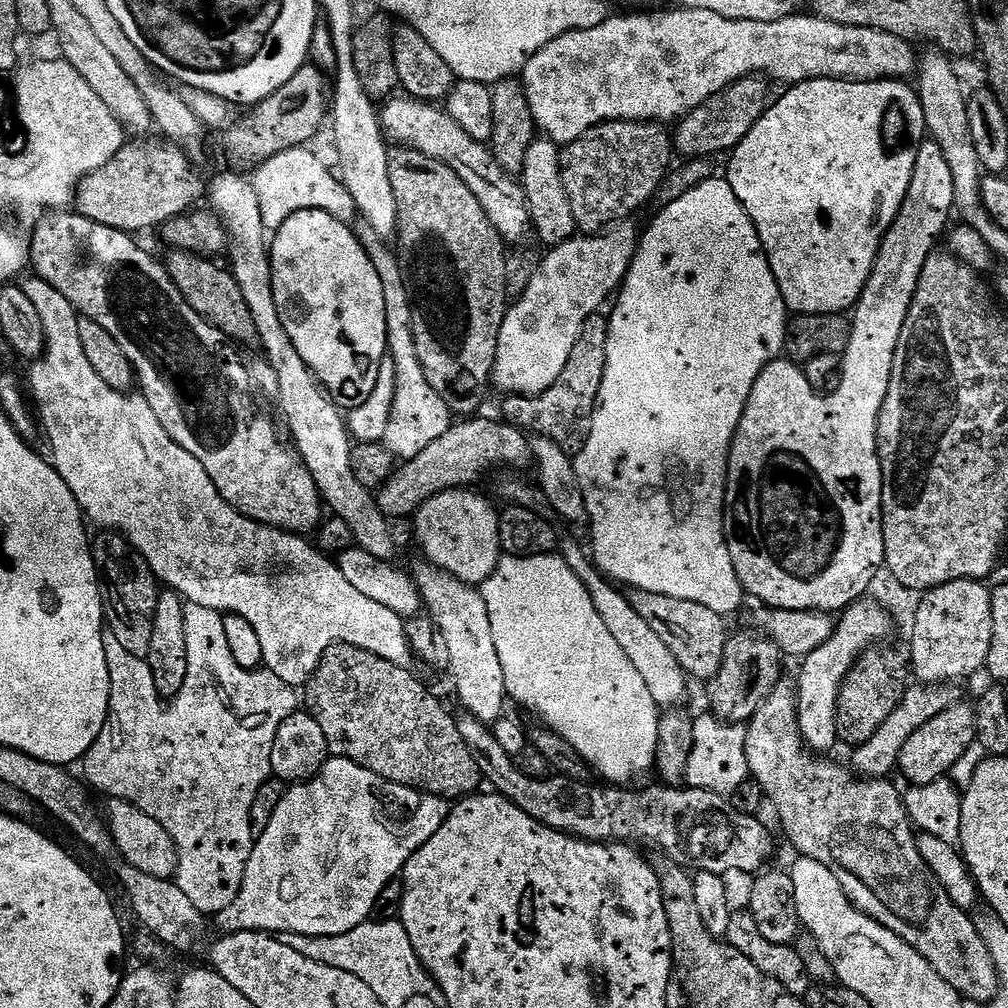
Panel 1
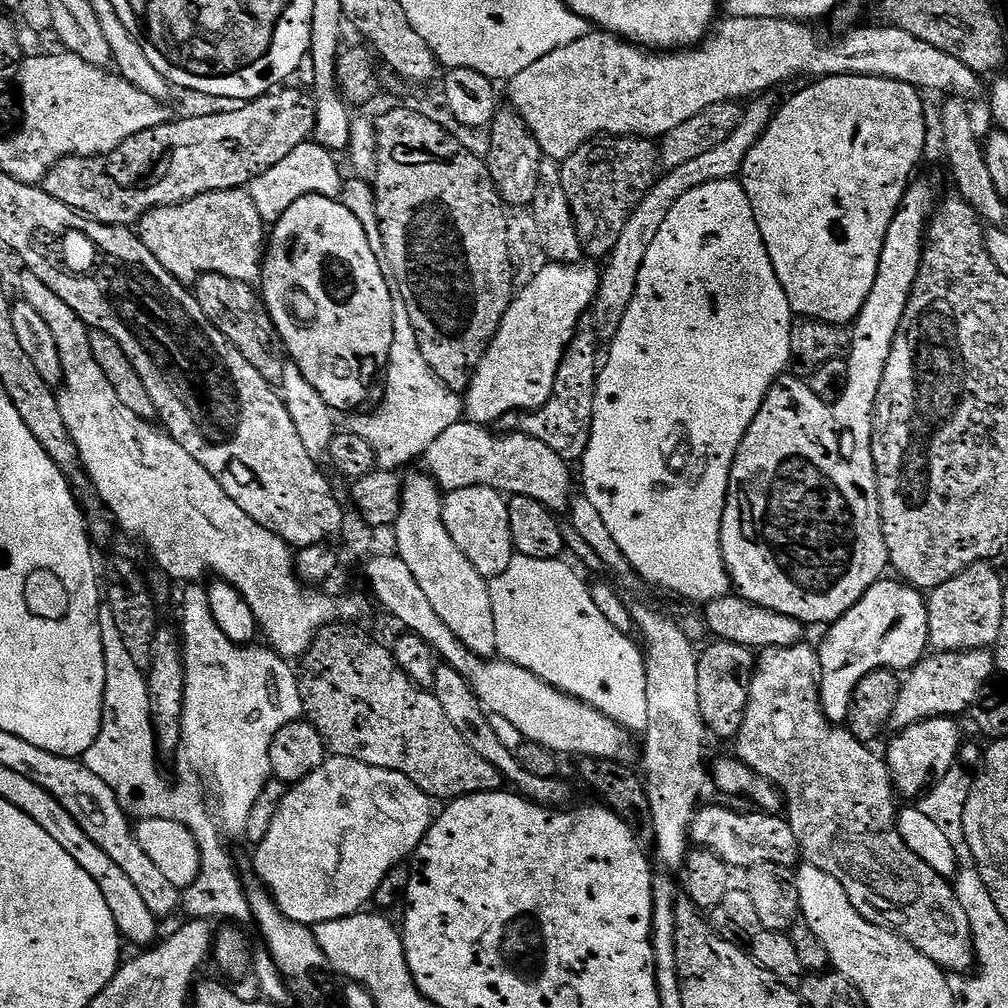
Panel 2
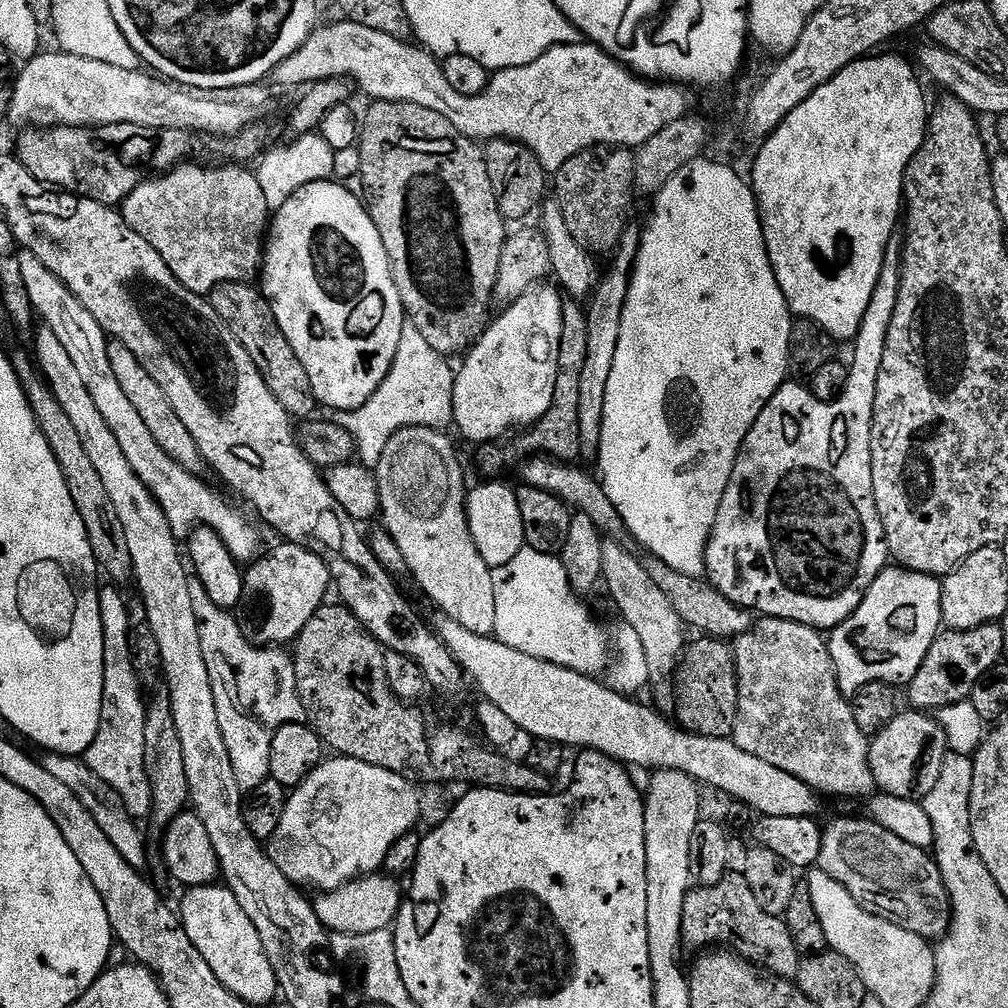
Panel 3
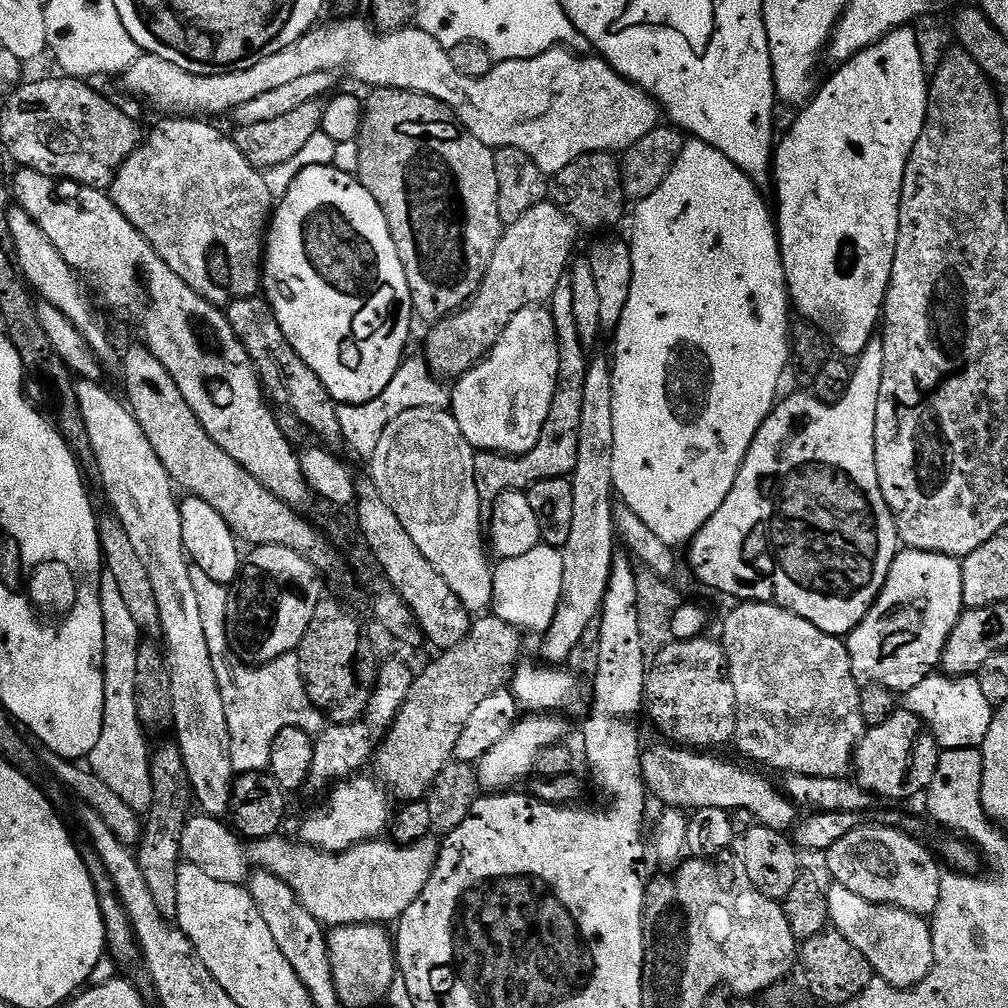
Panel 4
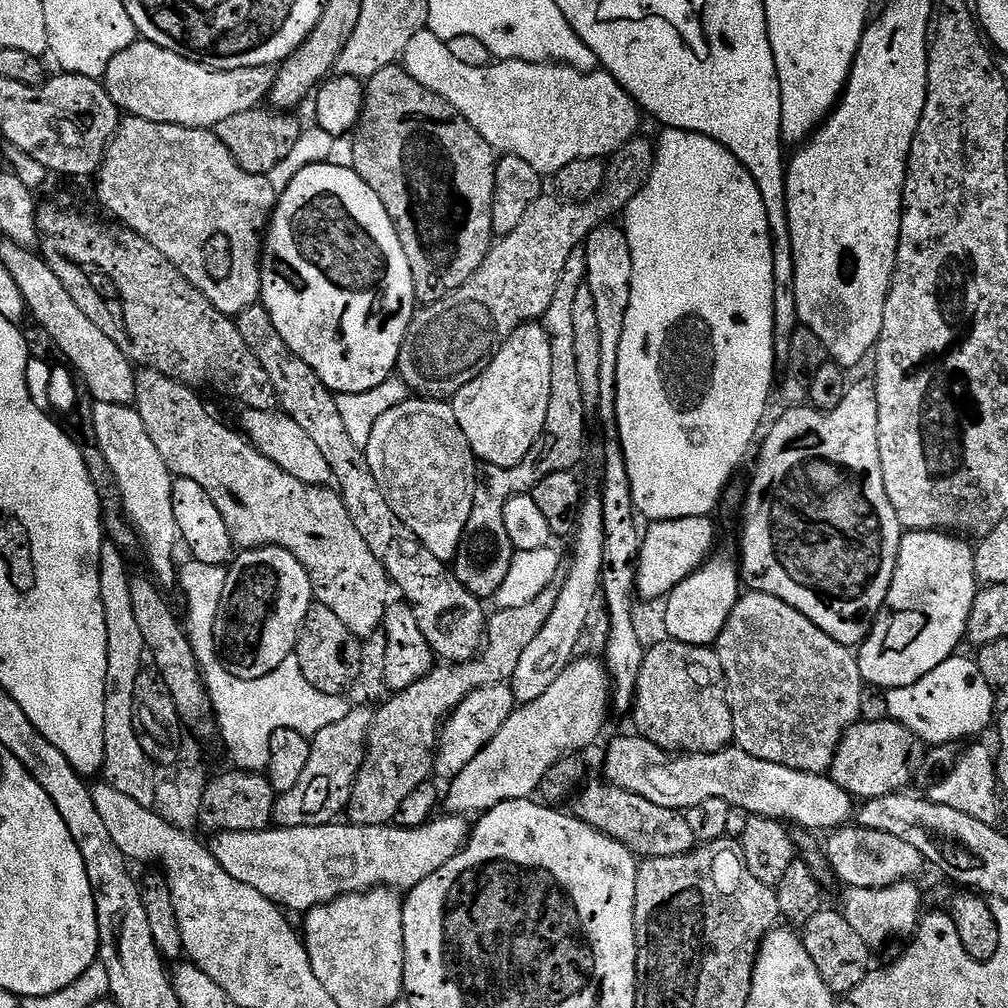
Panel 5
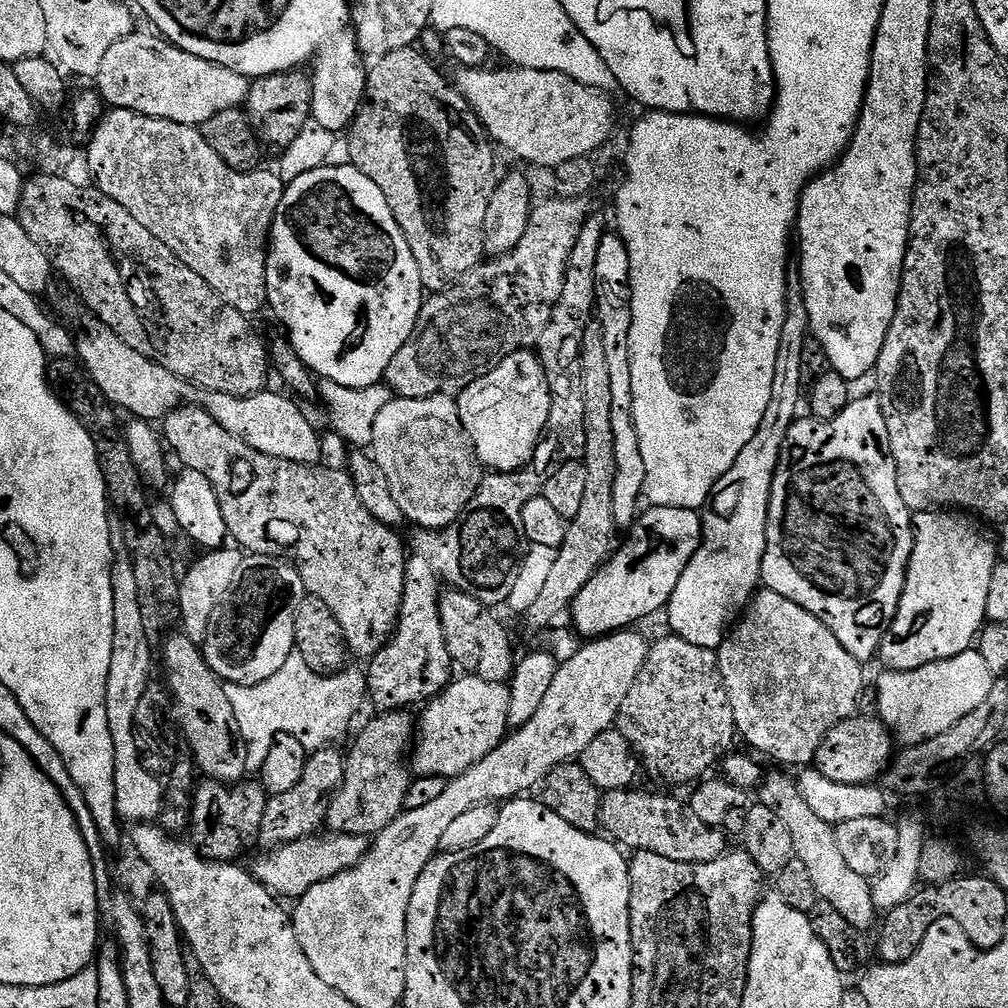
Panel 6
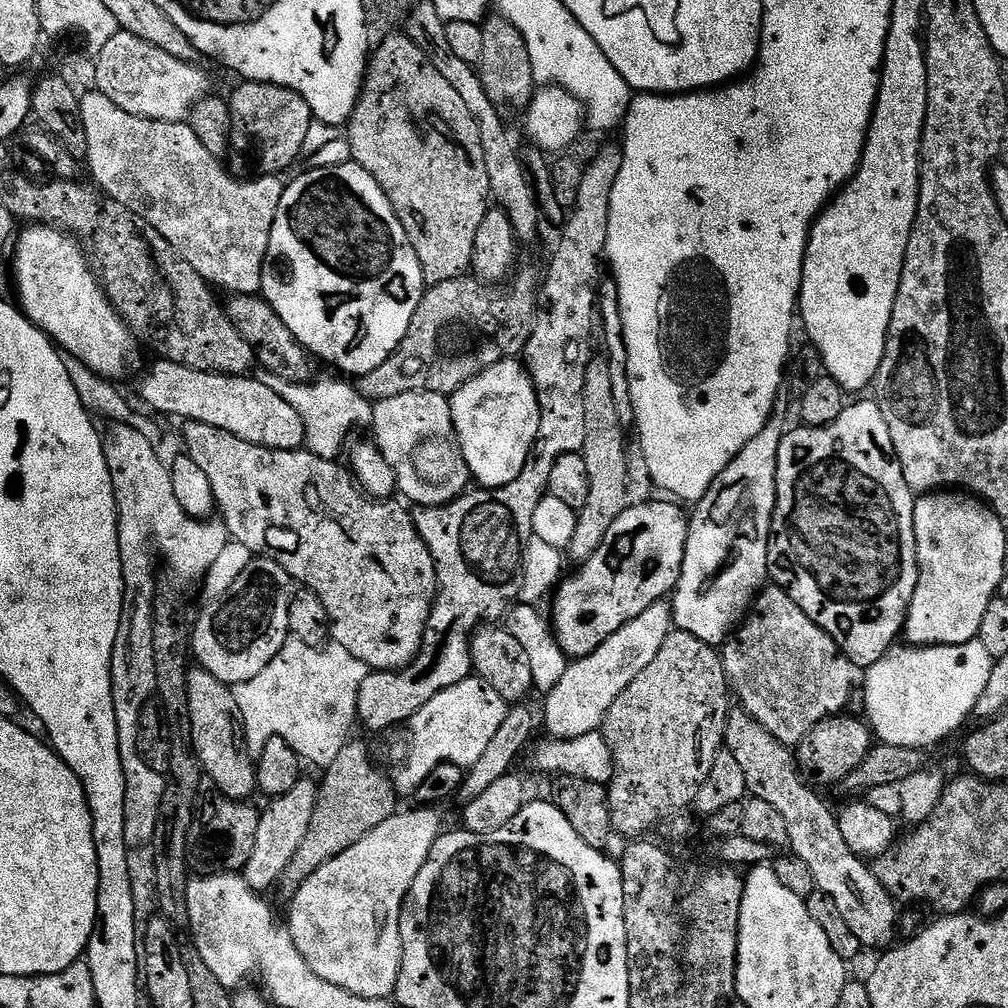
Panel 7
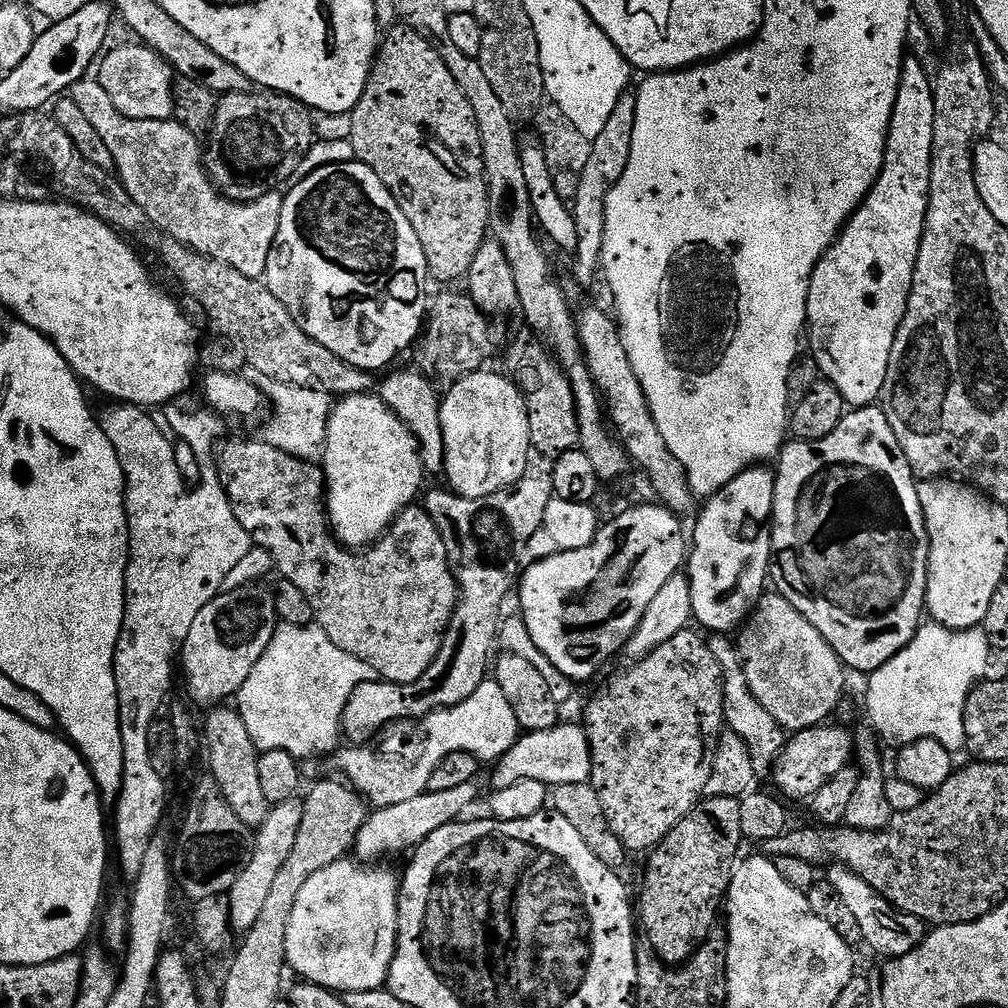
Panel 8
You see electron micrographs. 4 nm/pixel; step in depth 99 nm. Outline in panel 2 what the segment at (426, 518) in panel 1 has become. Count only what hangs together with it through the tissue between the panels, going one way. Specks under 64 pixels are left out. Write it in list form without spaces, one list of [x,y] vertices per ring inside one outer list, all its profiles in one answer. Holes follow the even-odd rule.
[[[466,486],[462,490],[454,490],[443,497],[443,518],[449,536],[457,543],[466,558],[470,560],[478,574],[491,578],[500,576],[514,559],[512,543],[512,519],[508,513],[508,500],[501,493],[486,486]]]

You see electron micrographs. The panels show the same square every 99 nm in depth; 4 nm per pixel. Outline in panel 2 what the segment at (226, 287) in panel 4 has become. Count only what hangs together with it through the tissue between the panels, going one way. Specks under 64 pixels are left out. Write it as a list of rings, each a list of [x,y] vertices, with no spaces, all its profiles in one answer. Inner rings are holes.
[[[244,188],[206,192],[171,207],[151,208],[138,222],[138,235],[146,250],[150,250],[150,254],[162,262],[165,270],[181,282],[195,282],[207,272],[238,278],[251,285],[261,279],[266,251],[266,225],[258,214],[258,206],[254,206],[251,191]]]

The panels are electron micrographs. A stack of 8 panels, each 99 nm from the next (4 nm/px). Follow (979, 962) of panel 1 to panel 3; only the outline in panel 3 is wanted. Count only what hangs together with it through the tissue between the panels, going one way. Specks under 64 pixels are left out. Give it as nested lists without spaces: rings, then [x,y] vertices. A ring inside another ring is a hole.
[[[763,617],[750,631],[733,641],[740,715],[731,739],[746,750],[746,754],[754,754],[754,758],[762,758],[762,762],[770,762],[770,766],[794,774],[817,794],[868,798],[876,788],[868,757],[870,740],[858,730],[858,722],[854,722],[849,697],[840,693],[827,639],[821,636],[817,629],[793,620]],[[871,818],[863,819],[836,820],[828,826],[825,825],[818,867],[830,874],[830,878],[837,880],[861,904],[877,913],[899,918],[909,930],[917,932],[923,940],[936,942],[947,936],[948,929],[952,926],[952,900],[948,897],[935,859],[925,849],[911,846],[910,842],[903,842],[898,834],[892,834],[890,830],[878,826]]]

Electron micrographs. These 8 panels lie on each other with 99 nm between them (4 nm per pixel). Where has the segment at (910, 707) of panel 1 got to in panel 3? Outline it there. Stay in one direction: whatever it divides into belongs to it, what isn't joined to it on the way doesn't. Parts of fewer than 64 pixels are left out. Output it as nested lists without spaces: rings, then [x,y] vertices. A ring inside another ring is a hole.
[[[999,623],[983,624],[974,630],[954,632],[941,631],[930,646],[918,674],[907,684],[908,700],[916,710],[943,710],[953,704],[965,703],[971,697],[976,683],[988,673],[995,664],[1001,663],[1000,656],[1006,651]]]

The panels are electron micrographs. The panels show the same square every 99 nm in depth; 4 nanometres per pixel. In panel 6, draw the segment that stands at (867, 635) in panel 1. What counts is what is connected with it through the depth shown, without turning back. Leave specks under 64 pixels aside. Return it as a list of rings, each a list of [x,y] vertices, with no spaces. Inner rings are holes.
[[[933,510],[930,512],[918,512],[912,517],[912,553],[908,563],[908,577],[902,590],[900,605],[896,611],[896,617],[891,626],[888,627],[888,633],[882,638],[880,651],[878,653],[879,663],[884,663],[883,667],[890,672],[909,672],[918,670],[935,660],[945,660],[954,658],[958,654],[969,651],[977,643],[981,628],[986,624],[986,598],[990,595],[990,574],[998,563],[998,548],[995,543],[992,544],[971,524],[973,521],[967,515],[957,514],[952,510]]]

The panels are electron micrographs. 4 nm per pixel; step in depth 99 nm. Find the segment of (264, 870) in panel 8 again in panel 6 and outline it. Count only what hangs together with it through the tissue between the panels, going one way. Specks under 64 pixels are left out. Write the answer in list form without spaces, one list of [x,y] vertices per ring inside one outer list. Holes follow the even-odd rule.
[[[329,746],[311,753],[306,762],[306,770],[302,770],[302,779],[287,794],[278,794],[269,799],[266,815],[262,817],[261,845],[269,849],[279,848],[281,844],[319,833],[325,827],[332,795],[340,788],[344,777],[344,756],[336,753],[336,750]]]

